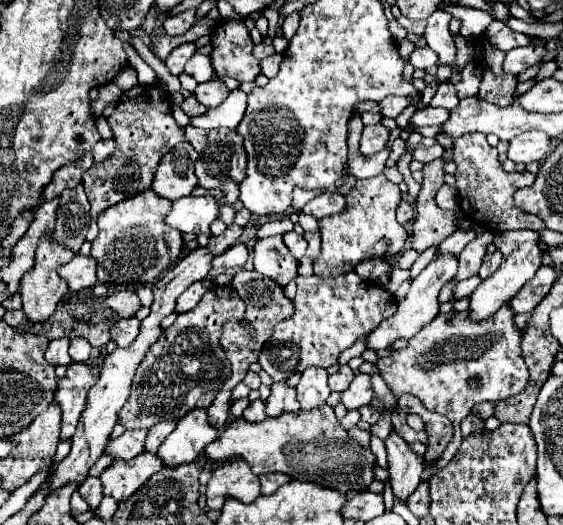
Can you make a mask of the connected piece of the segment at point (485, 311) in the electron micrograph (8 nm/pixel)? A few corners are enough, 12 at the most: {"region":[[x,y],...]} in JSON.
{"region":[[533,230],[499,232],[503,264],[469,296],[469,318],[487,320],[543,262]]}

